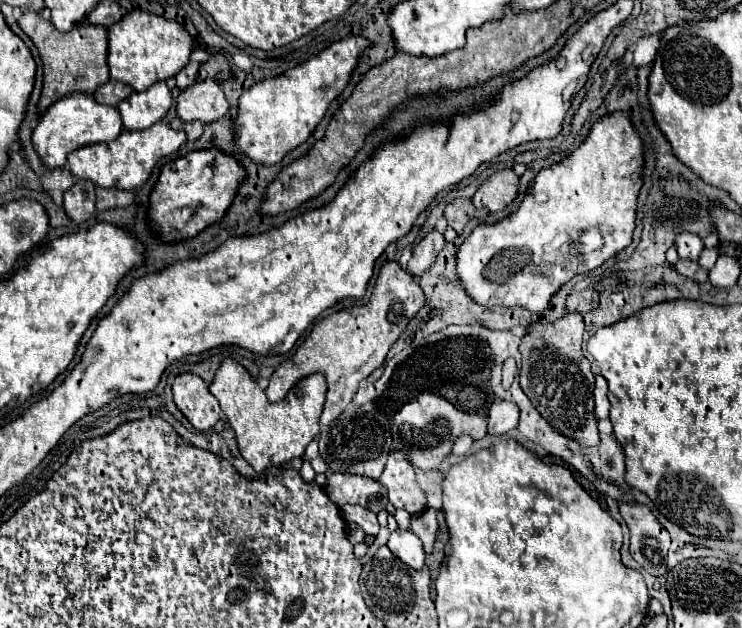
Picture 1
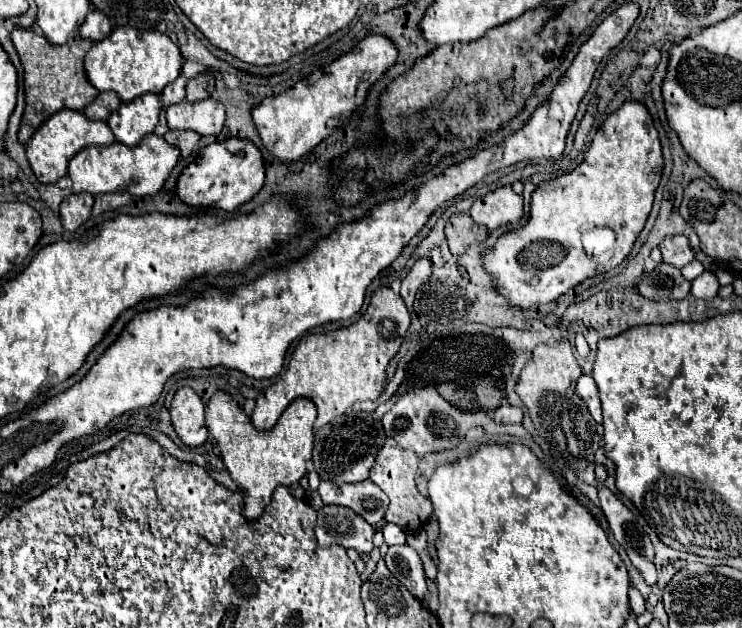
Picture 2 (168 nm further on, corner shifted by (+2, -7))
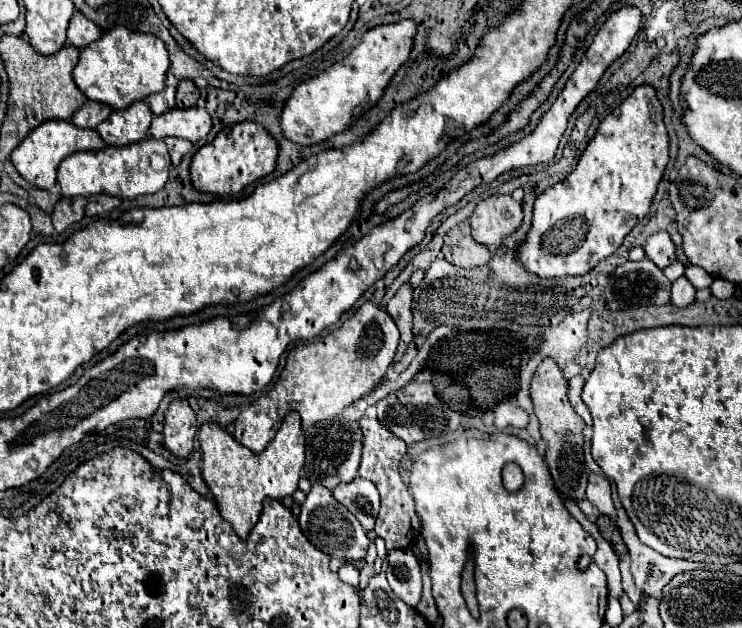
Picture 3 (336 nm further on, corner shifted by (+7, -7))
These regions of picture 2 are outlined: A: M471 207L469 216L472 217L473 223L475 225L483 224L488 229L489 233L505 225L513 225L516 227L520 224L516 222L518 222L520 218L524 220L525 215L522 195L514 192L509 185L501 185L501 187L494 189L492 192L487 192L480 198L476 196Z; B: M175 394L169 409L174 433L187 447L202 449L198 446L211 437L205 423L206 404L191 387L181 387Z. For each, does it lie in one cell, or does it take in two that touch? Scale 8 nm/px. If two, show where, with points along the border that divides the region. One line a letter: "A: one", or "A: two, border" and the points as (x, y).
A: one
B: one

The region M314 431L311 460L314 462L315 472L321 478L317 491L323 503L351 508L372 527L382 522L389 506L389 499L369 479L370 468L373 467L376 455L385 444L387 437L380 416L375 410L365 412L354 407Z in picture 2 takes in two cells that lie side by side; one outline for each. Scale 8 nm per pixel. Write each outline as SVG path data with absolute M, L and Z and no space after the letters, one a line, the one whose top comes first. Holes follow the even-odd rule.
M356 407L314 431L311 459L314 462L314 470L321 481L335 482L335 484L358 483L369 479L370 468L373 467L376 455L385 444L387 437L381 418L375 410L365 412Z
M370 479L344 484L321 481L317 491L324 504L351 508L372 527L376 526L378 522L382 522L389 506L388 496Z

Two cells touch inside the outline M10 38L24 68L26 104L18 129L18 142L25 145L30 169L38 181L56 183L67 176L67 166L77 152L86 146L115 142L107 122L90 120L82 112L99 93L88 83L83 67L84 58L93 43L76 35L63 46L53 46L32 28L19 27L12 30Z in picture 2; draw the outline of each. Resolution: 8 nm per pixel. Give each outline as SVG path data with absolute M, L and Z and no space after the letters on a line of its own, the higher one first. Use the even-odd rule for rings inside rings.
M15 27L10 38L24 68L25 108L18 129L18 142L27 144L43 122L62 109L83 111L98 96L98 90L88 83L84 72L84 58L92 47L91 40L76 35L63 46L49 44L46 37L36 34L32 28Z
M62 109L43 122L38 131L30 137L25 144L25 151L30 169L41 183L56 183L67 176L67 166L73 156L86 146L110 145L115 142L107 122L90 120L86 115L77 110Z

